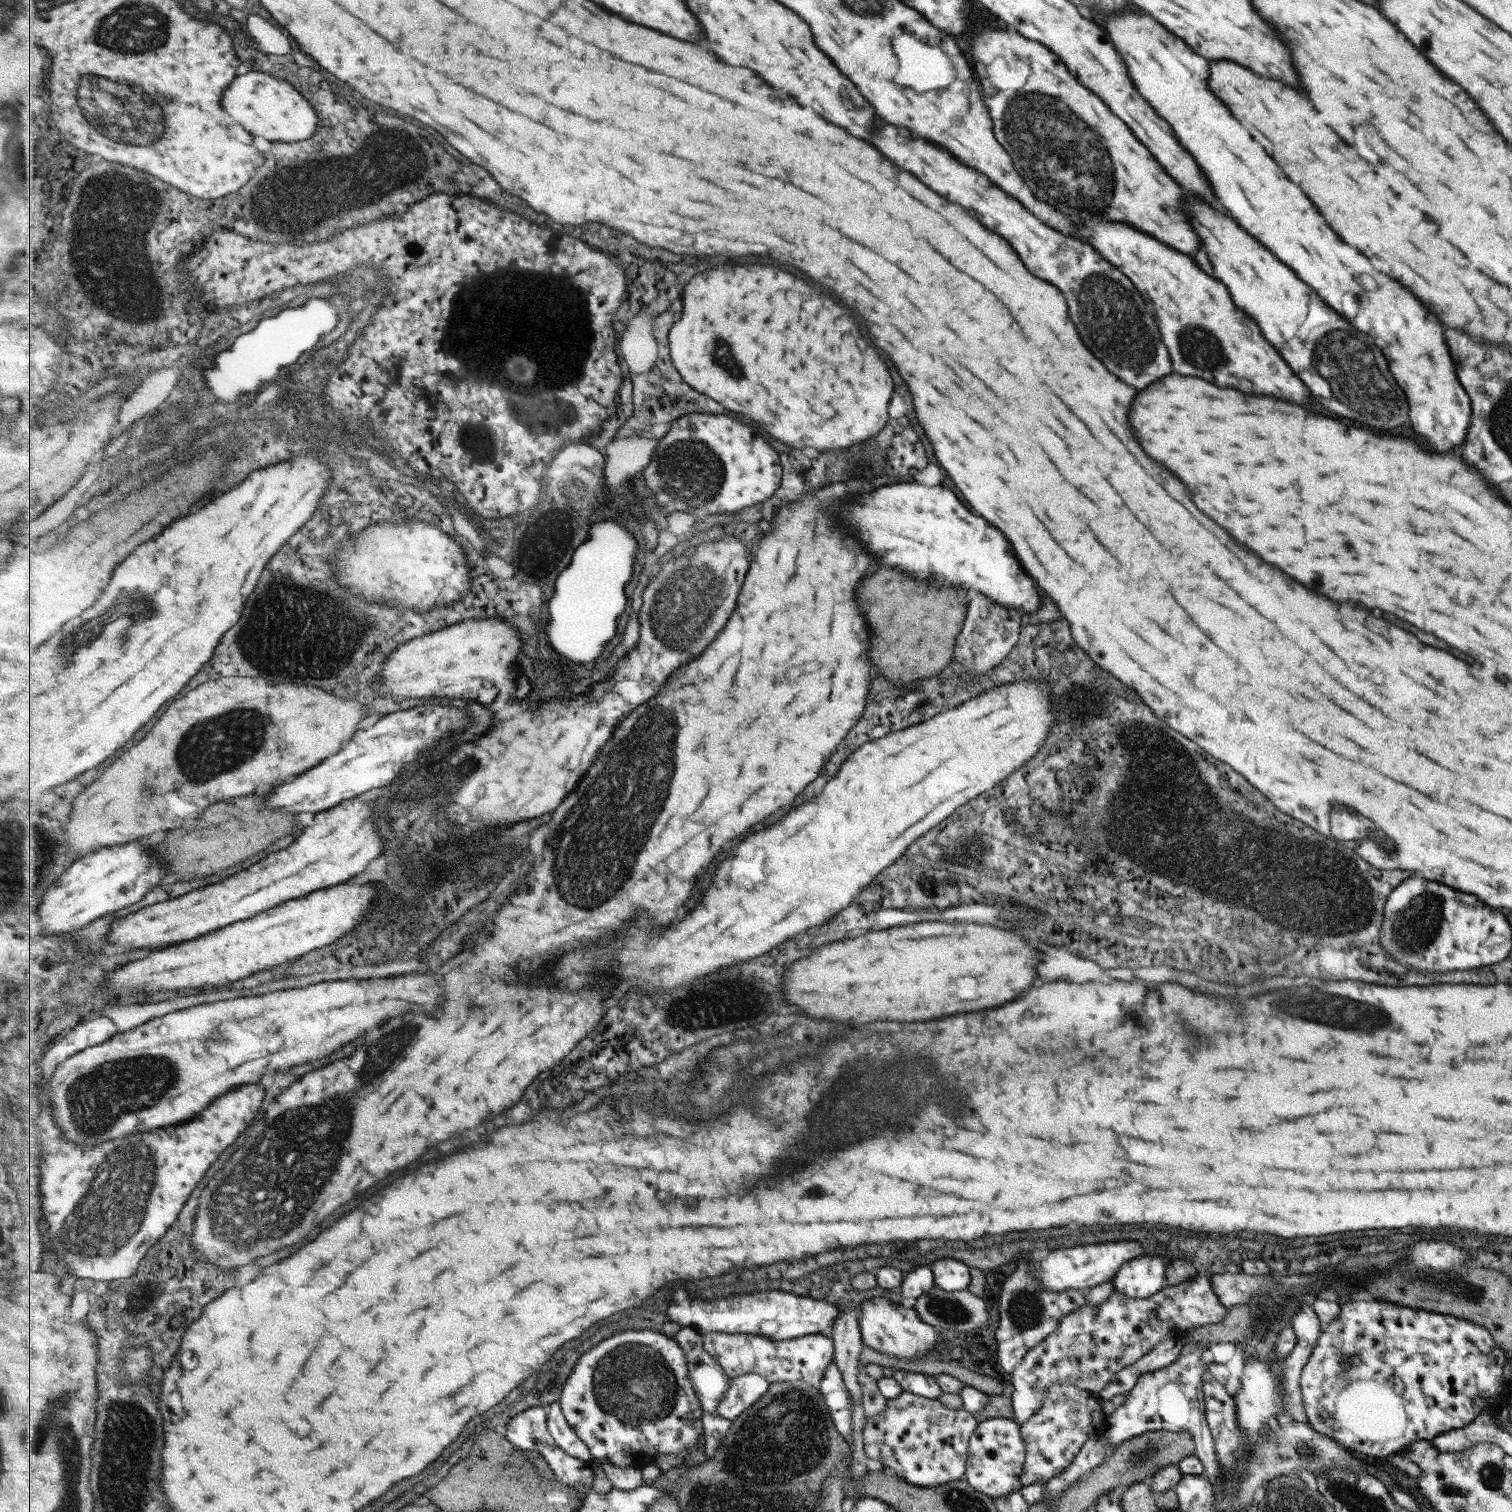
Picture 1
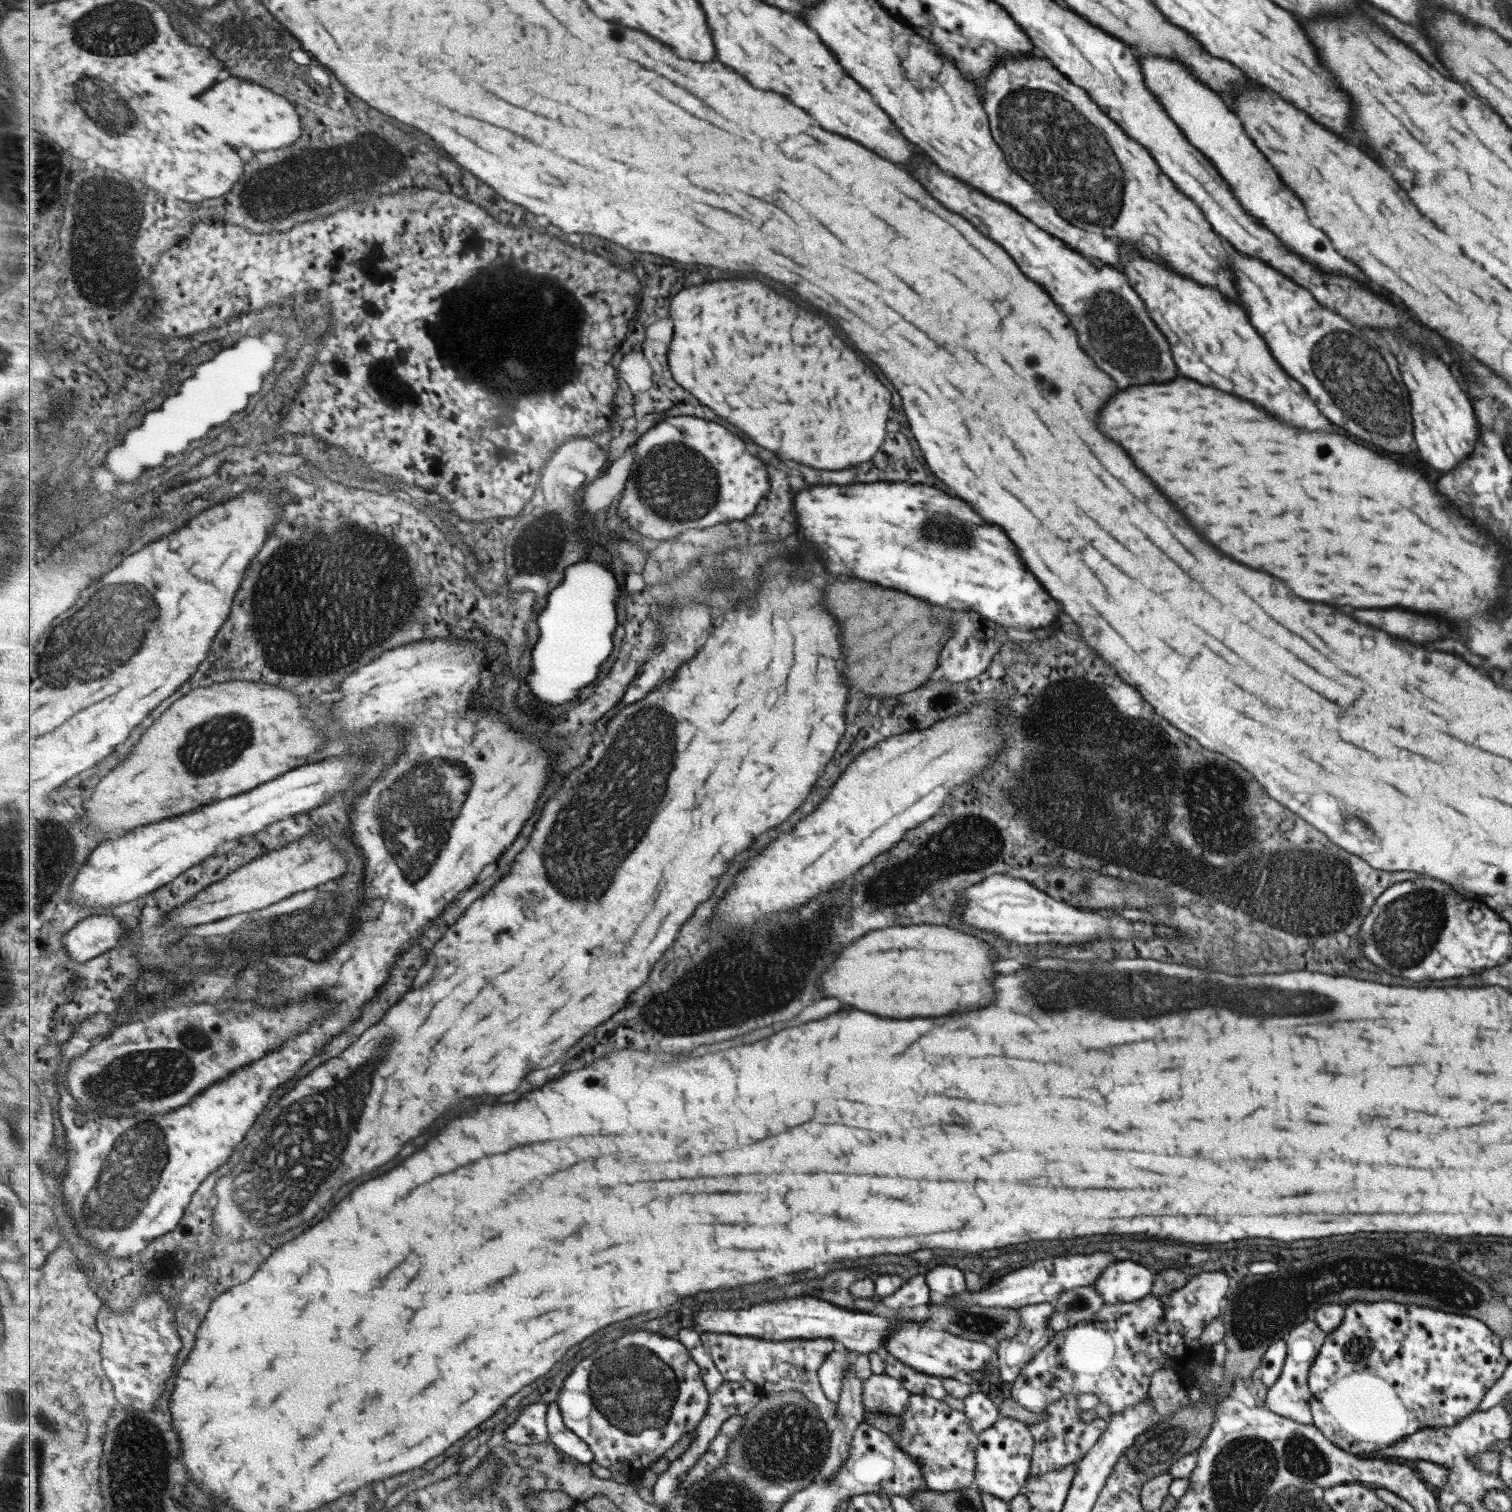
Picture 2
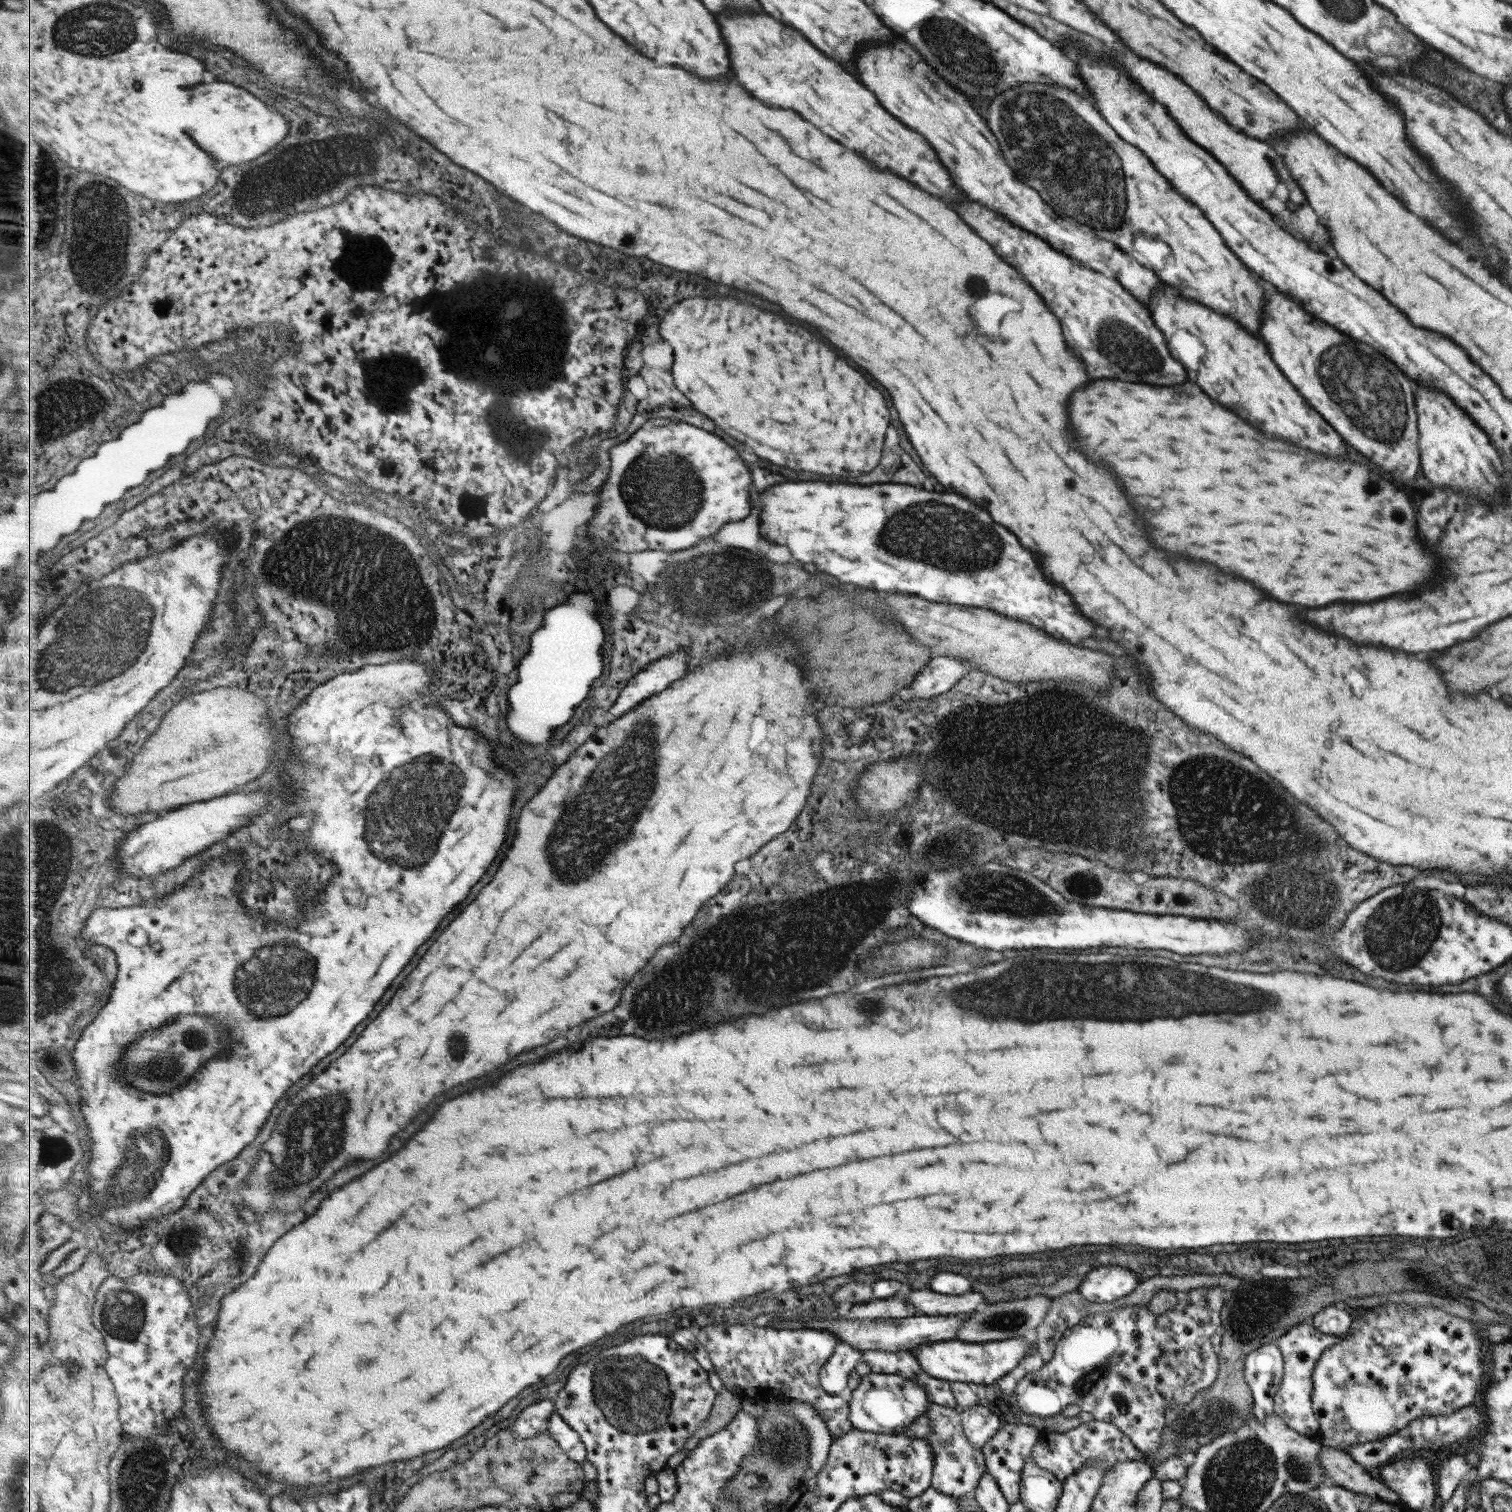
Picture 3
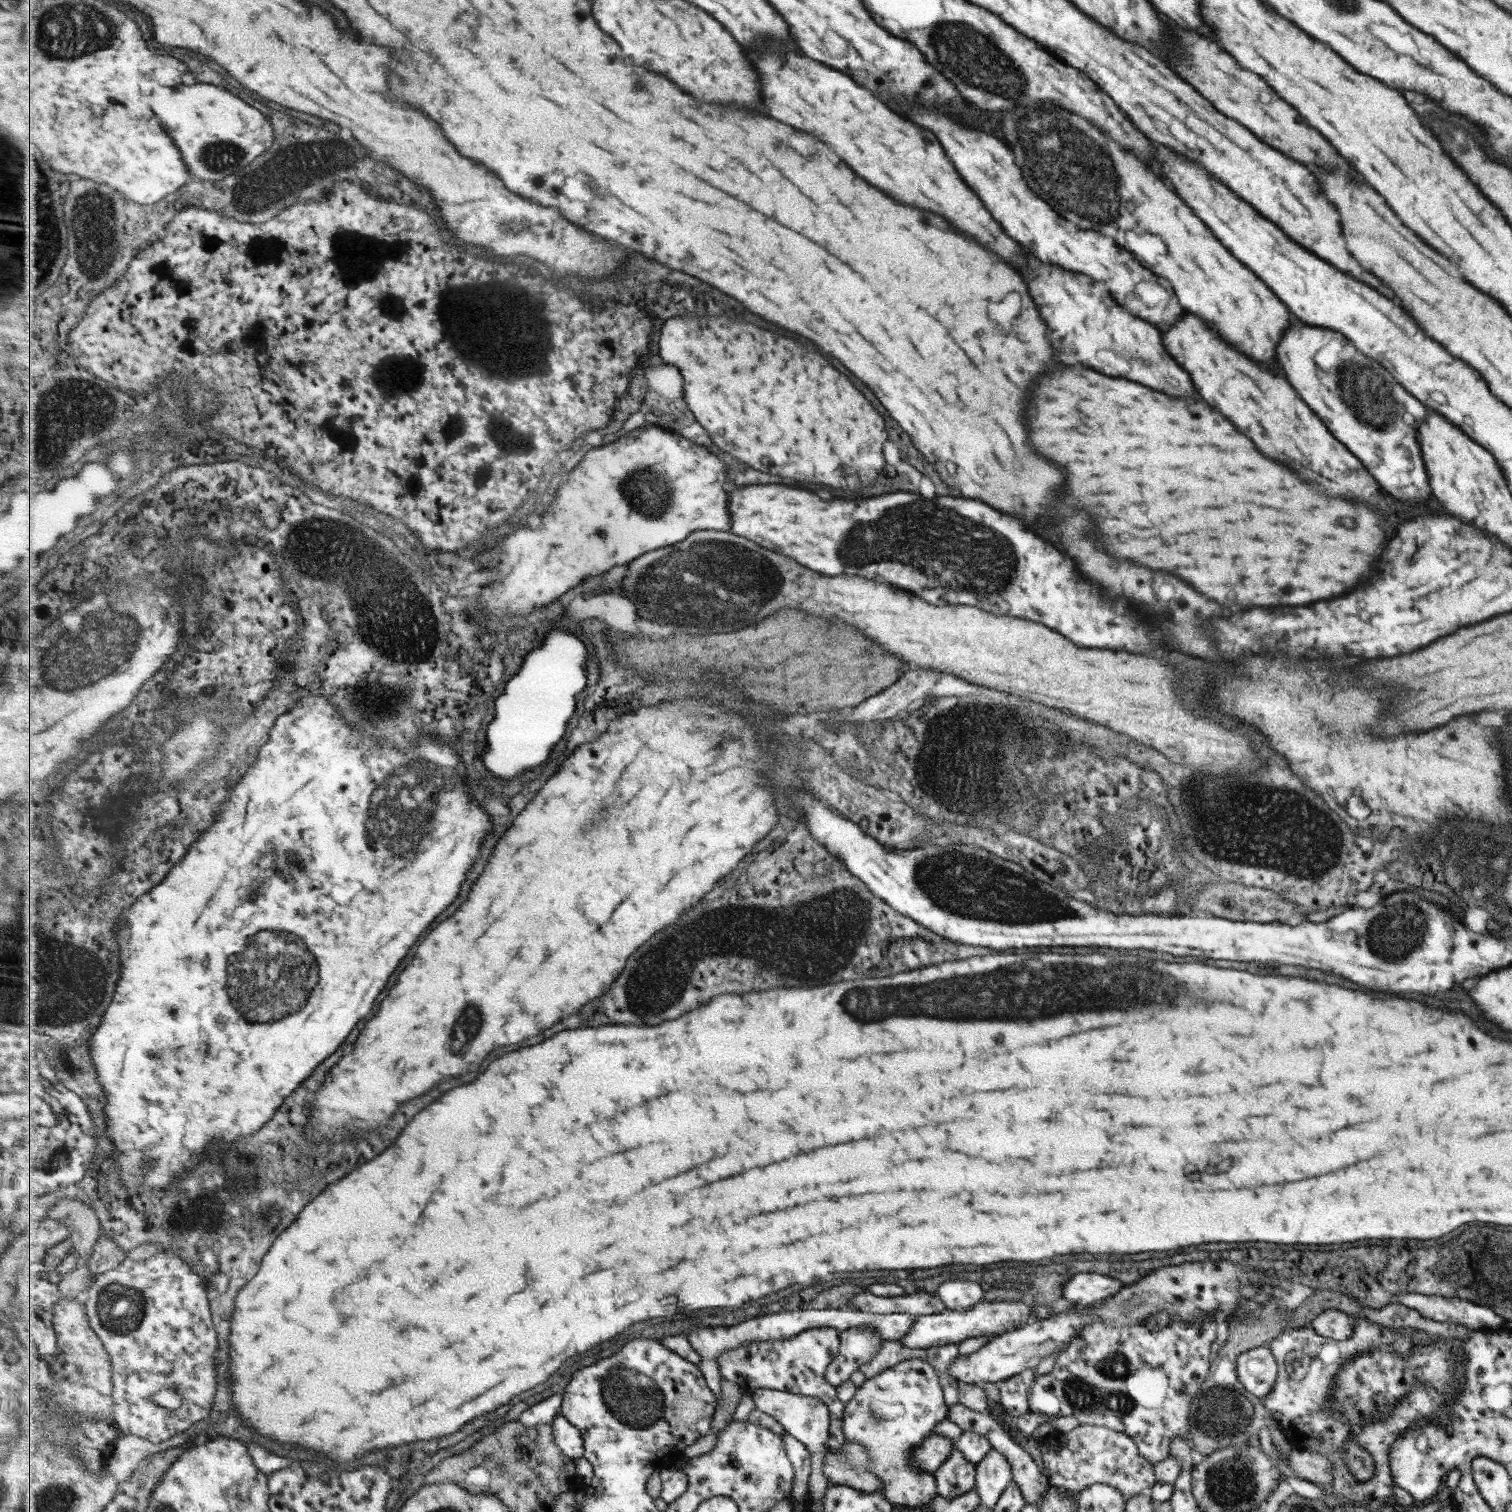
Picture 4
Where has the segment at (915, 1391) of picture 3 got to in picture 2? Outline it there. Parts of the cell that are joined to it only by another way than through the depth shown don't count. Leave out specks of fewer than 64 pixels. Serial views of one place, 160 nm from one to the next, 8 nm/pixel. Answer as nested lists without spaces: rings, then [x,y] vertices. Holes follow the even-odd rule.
[[[885,1373],[871,1374],[862,1380],[860,1401],[864,1413],[868,1410],[899,1416],[906,1409],[909,1395],[896,1378]]]

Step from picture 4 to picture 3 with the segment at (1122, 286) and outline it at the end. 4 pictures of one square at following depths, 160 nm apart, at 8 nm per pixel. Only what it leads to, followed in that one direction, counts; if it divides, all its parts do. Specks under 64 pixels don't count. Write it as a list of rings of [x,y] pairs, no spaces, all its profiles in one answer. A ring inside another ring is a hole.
[[[907,42],[871,44],[867,50],[861,50],[855,60],[857,76],[863,86],[875,94],[879,104],[891,116],[895,116],[899,122],[903,122],[907,128],[915,130],[929,142],[939,162],[951,174],[951,180],[959,186],[959,190],[967,194],[969,200],[983,204],[985,208],[1005,216],[1021,230],[1035,234],[1053,250],[1064,254],[1073,264],[1089,270],[1093,270],[1095,266],[1095,272],[1107,278],[1115,278],[1133,298],[1145,304],[1151,296],[1151,290],[1155,288],[1155,274],[1139,266],[1115,244],[1109,246],[1107,240],[1081,232],[1081,228],[1075,228],[1075,224],[1065,224],[1064,219],[1059,218],[1045,202],[1041,202],[1033,188],[1021,184],[1013,176],[1011,168],[1001,156],[997,140],[993,138],[981,116],[977,116],[975,110],[969,106],[965,96],[951,90],[939,76],[933,74],[931,68],[927,70],[927,76],[923,74],[921,78],[919,64],[919,54]]]

